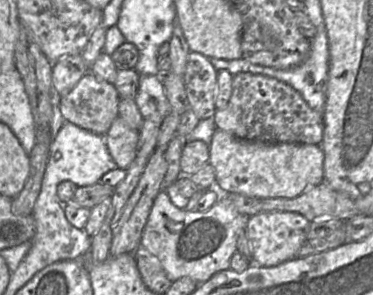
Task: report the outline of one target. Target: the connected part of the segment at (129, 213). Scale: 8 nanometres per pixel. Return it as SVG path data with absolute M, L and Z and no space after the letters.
M155 149L150 155L139 182L125 204L122 215L113 229L110 256L117 257L126 253L134 253L140 246L143 230L147 223L154 199L162 190L162 182L166 170L165 150Z

